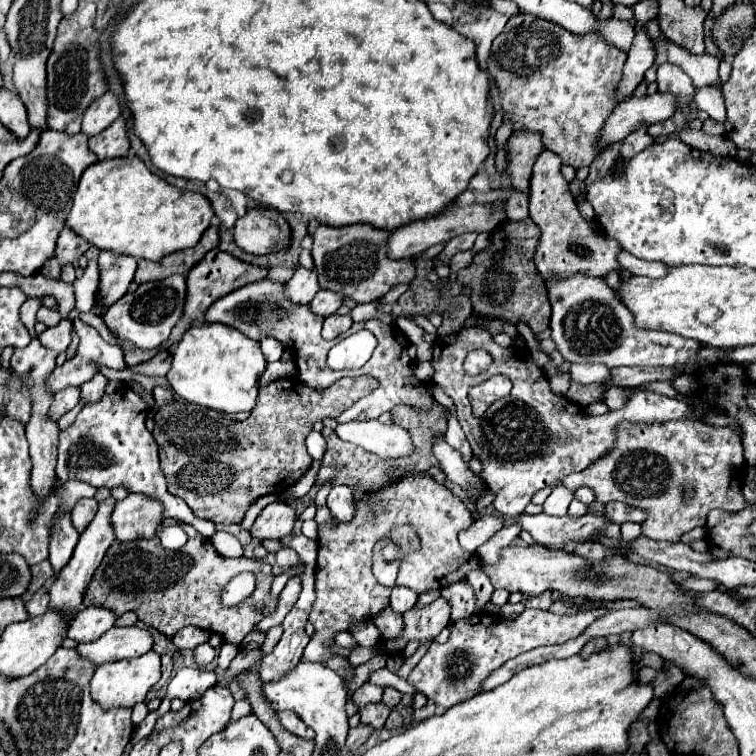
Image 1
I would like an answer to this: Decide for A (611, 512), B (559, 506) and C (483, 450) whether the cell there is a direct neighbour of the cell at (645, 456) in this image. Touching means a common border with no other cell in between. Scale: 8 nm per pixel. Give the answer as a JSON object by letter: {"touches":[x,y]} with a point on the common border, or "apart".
{"A":{"touches":[632,506]},"B":{"touches":[566,487]},"C":{"touches":[615,436]}}

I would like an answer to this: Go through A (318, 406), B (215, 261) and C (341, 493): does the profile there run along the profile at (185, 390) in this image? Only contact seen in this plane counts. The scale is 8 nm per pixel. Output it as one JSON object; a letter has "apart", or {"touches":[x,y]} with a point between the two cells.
{"A":{"touches":[201,406]},"B":{"touches":[186,330]},"C":"apart"}

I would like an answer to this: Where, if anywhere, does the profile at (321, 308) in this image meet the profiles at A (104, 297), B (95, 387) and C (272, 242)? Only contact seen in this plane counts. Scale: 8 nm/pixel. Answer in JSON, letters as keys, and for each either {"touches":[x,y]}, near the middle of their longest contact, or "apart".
{"A":"apart","B":"apart","C":"apart"}

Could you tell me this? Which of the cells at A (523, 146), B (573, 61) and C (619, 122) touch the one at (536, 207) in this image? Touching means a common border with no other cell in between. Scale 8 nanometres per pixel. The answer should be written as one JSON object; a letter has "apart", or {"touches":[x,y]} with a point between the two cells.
{"A":{"touches":[532,170]},"B":{"touches":[555,154]},"C":"apart"}

